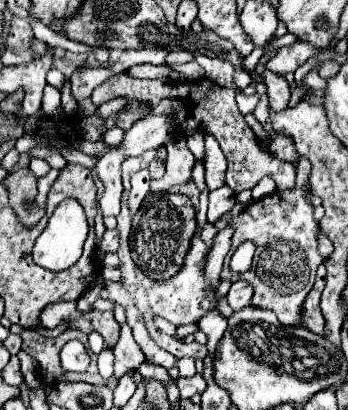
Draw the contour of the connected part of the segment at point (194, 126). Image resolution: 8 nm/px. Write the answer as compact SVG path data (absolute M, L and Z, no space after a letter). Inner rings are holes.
M122 72L122 74L114 74L106 82L102 82L92 92L92 102L96 106L100 106L102 102L118 98L118 96L124 96L128 100L146 102L150 106L150 112L154 112L154 114L172 114L178 132L182 130L184 136L194 130L202 130L202 134L206 134L206 132L214 134L226 160L228 160L226 184L236 194L246 188L252 190L260 182L260 178L266 174L274 176L278 190L294 190L296 188L296 168L292 164L276 160L268 150L264 150L258 144L256 134L248 128L248 124L244 122L244 118L236 106L234 90L216 86L208 80L182 82L182 84L172 86L162 80L138 80L138 78L132 78L128 72Z

